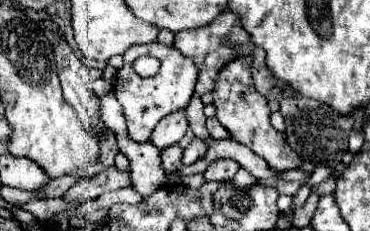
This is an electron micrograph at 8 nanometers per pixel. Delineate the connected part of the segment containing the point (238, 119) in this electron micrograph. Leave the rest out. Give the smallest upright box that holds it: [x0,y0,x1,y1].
[213,56,303,174]

